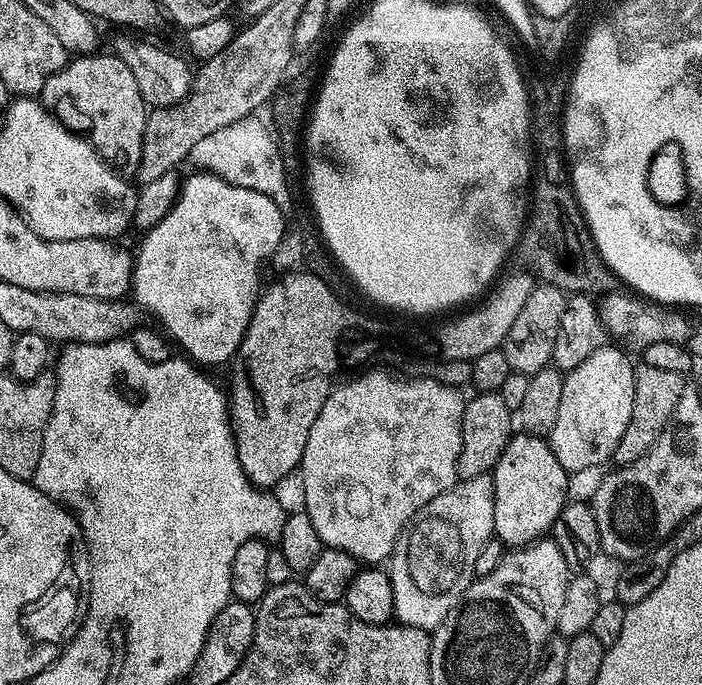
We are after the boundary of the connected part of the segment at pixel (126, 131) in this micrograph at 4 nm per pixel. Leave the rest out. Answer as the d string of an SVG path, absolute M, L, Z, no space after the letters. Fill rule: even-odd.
M80 54L69 59L62 70L58 70L50 78L46 78L42 93L42 103L53 116L57 116L71 132L78 132L90 138L96 152L106 163L111 164L121 174L135 173L140 161L142 134L150 115L138 84L134 80L126 63L115 54Z

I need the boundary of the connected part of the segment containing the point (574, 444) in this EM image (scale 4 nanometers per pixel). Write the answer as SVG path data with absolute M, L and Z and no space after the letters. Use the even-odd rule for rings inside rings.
M605 346L594 350L594 354L586 358L586 362L574 366L574 370L566 373L562 386L562 406L558 409L558 422L554 422L550 443L558 462L562 462L569 474L584 472L587 468L596 468L599 464L612 460L618 442L622 442L622 433L630 422L630 410L634 410L635 373L633 357L619 346Z

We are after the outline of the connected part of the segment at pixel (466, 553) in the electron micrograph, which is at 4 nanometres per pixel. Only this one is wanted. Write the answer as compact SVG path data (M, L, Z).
M491 475L460 480L453 488L422 506L420 513L396 540L396 550L390 557L395 619L405 628L436 629L464 599L466 590L476 576L474 562L478 562L478 553L493 536L494 486Z

